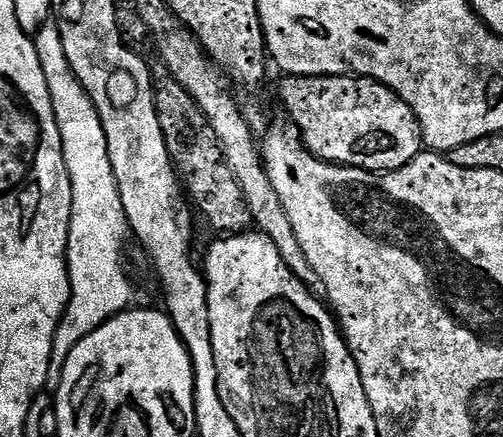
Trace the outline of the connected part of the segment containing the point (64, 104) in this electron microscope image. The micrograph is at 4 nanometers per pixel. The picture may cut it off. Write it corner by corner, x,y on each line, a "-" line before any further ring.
46,25
34,36
34,41
38,60
42,64
42,76
46,76
46,88
50,88
66,168
72,181
72,215
68,237
68,275
72,299
68,301
54,336
47,385
47,389
54,392
60,386
60,373
72,349
83,338
90,336
90,332
133,305
132,282
124,275
124,262
120,259
124,254
124,241
129,241
130,231
122,200
118,196
114,168
110,168
100,117
82,84
72,75
59,30
55,25

